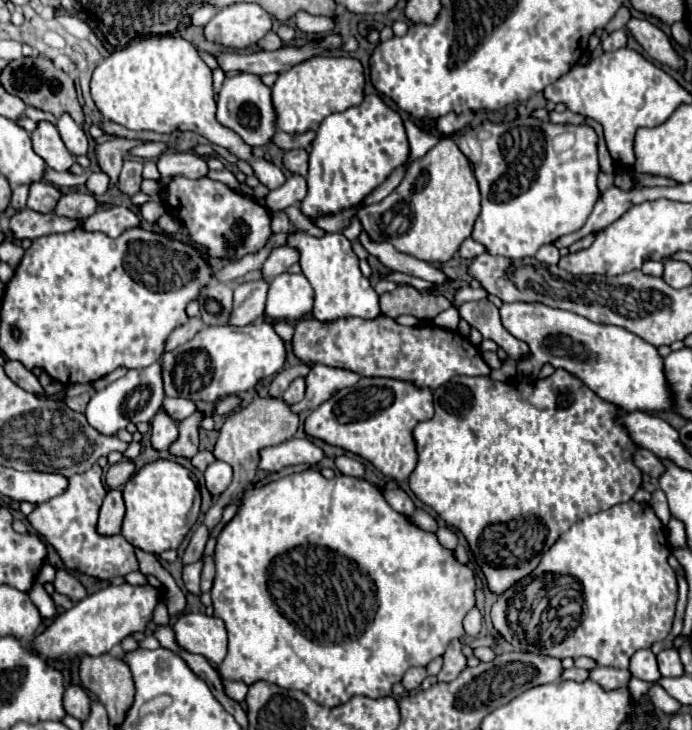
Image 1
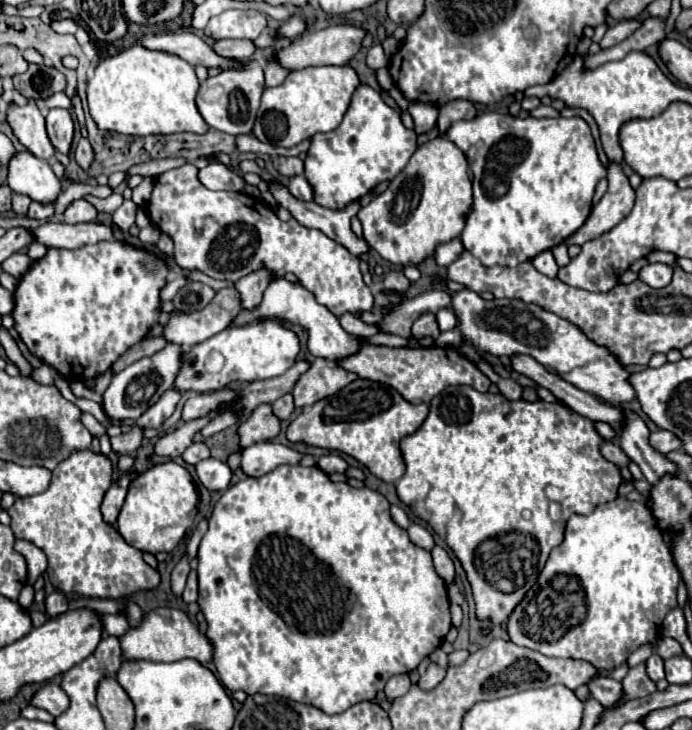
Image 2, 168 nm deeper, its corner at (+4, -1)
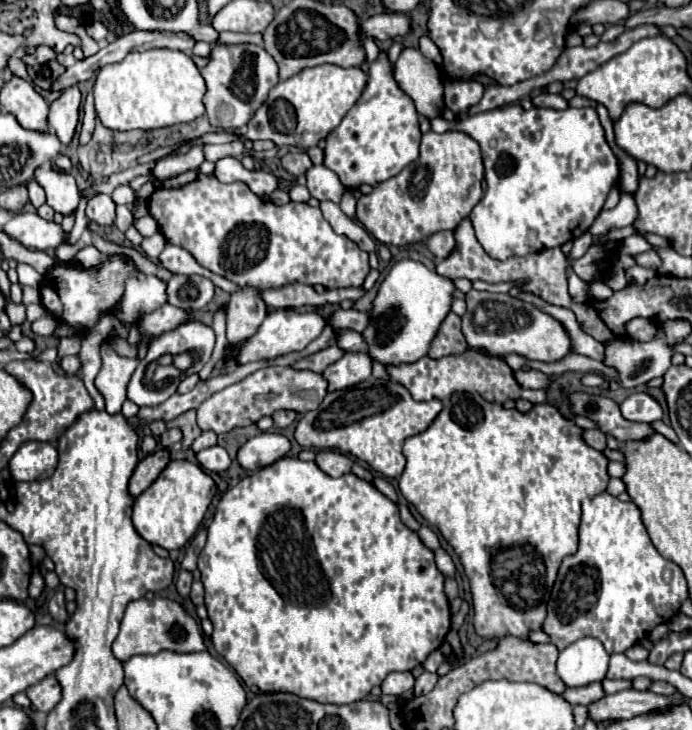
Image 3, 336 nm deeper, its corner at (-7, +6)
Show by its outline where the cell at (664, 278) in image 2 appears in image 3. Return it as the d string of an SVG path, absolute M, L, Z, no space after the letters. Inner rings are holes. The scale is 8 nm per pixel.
M647 250L647 252L643 252L643 254L637 254L637 256L633 256L635 258L635 262L639 264L639 266L643 266L643 268L659 268L661 266L661 258L657 256L657 252L655 250Z

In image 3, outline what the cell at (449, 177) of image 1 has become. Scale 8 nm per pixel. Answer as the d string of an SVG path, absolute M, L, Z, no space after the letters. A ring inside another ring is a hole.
M447 130L443 134L427 132L421 138L421 154L415 162L405 166L397 176L375 184L369 194L363 194L357 200L357 220L381 244L405 246L405 244L421 242L439 230L453 230L463 218L467 218L473 206L483 196L481 182L483 182L481 148L471 136L467 136L465 132L457 132L457 130Z

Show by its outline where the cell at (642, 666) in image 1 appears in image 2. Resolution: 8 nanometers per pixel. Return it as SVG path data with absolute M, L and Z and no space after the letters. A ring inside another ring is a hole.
M652 653L648 659L646 659L646 673L648 677L656 683L660 679L664 679L664 663L662 663L662 657Z

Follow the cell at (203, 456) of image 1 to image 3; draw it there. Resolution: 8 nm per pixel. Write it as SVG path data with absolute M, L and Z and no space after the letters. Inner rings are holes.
M203 432L191 446L193 452L199 452L203 448L209 448L209 446L215 446L217 444L217 434L215 432Z

